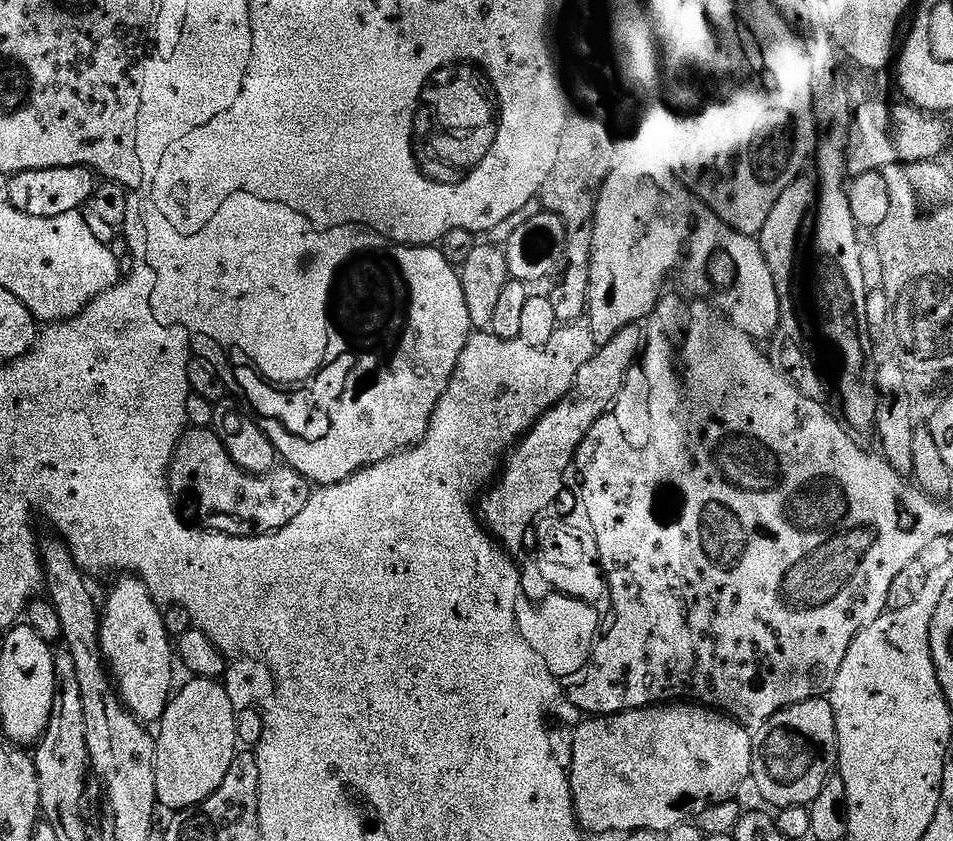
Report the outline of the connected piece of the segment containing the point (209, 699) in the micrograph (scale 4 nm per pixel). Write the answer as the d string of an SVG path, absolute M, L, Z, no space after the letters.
M192 678L184 689L177 691L171 697L158 722L160 732L155 733L156 738L156 798L161 809L183 810L195 808L210 794L222 786L222 778L232 765L236 757L238 743L235 730L235 714L237 707L233 697L227 692L223 683L212 678Z

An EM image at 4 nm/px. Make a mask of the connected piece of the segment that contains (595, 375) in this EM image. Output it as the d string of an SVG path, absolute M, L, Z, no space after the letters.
M628 324L597 347L591 358L578 370L571 390L550 411L544 413L507 453L502 471L491 485L492 493L478 504L478 516L487 531L504 536L504 540L512 544L518 533L528 532L535 525L532 523L547 508L549 511L555 505L576 447L594 422L598 422L598 418L611 408L612 401L624 385L624 376L642 351L642 332L638 329L636 324Z

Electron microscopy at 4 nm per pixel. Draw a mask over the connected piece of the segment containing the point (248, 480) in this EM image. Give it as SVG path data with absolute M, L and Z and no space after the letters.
M189 427L185 431L168 463L167 481L173 501L193 525L227 536L274 532L298 518L310 495L308 481L290 467L277 466L260 476L242 470L226 454L226 448L211 428Z

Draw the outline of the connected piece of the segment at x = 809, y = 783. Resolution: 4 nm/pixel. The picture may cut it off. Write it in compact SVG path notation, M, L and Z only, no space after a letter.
M817 698L807 700L801 704L795 704L789 708L783 708L778 714L774 714L766 723L760 725L755 733L752 741L752 775L751 783L756 783L756 788L760 791L760 796L768 804L773 804L773 809L782 808L803 808L810 806L814 802L814 798L818 798L818 794L822 794L822 786L827 782L828 777L833 775L834 769L837 767L836 758L836 719L834 718L834 710L832 709L832 701L828 698Z

